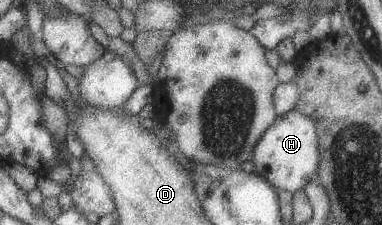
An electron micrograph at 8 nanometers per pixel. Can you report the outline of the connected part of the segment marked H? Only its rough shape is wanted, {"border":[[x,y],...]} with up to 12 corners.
{"border":[[277,115],[253,145],[254,170],[293,193],[315,179],[313,119]]}

